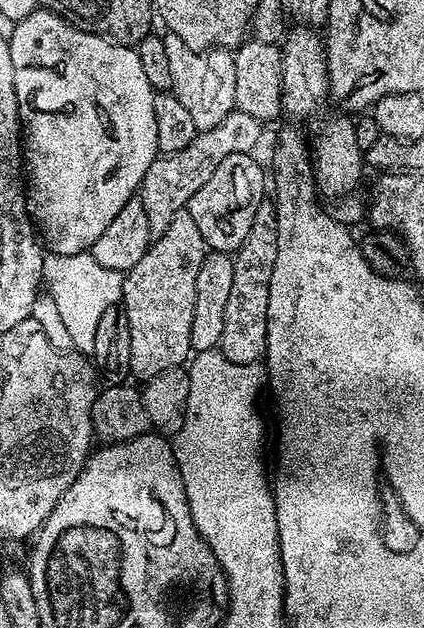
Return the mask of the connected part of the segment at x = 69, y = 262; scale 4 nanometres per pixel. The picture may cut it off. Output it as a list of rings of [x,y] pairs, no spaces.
[[[47,252],[43,256],[43,286],[47,294],[54,299],[63,324],[70,334],[72,346],[79,354],[93,354],[97,326],[104,313],[121,302],[124,279],[123,272],[104,268],[91,252],[80,254]]]

